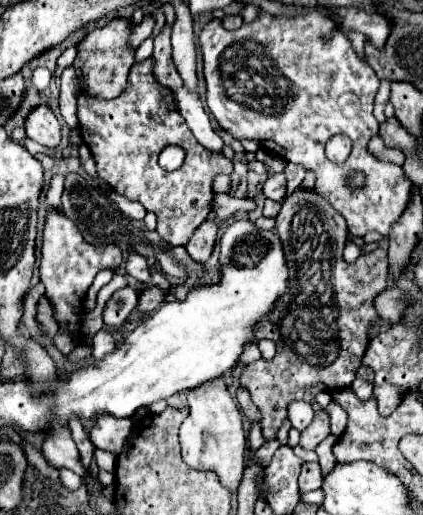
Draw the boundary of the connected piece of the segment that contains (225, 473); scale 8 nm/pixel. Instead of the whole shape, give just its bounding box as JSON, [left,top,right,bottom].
[180,376,246,492]

